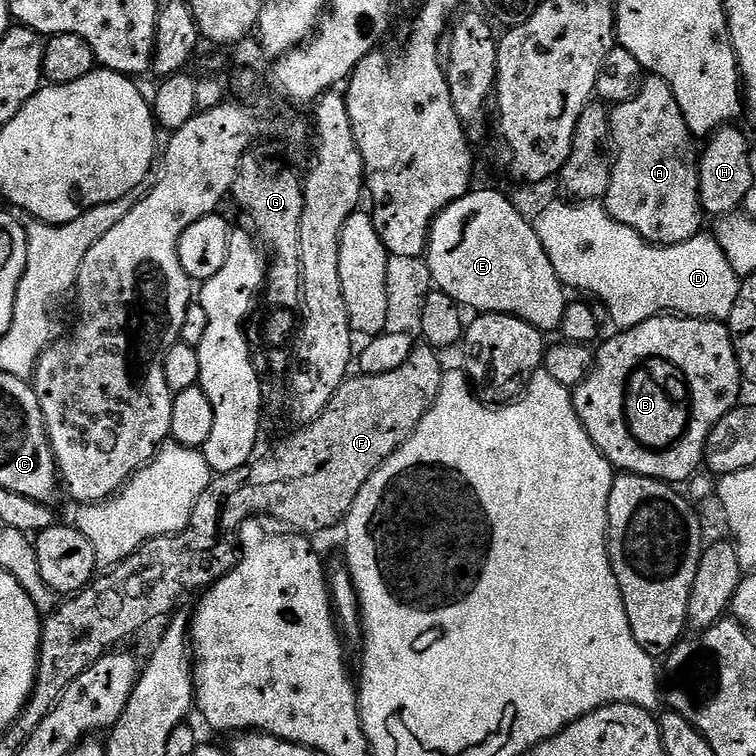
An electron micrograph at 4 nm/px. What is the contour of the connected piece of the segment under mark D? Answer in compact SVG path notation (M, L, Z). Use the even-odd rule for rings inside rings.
M564 200L546 205L540 217L535 217L538 238L565 289L577 288L580 292L597 296L608 307L617 329L633 328L661 314L727 321L730 310L734 310L734 302L738 302L741 277L736 275L734 266L730 266L726 254L722 254L722 246L718 246L715 235L701 234L681 244L649 244L630 230L630 226L618 223L603 203Z

